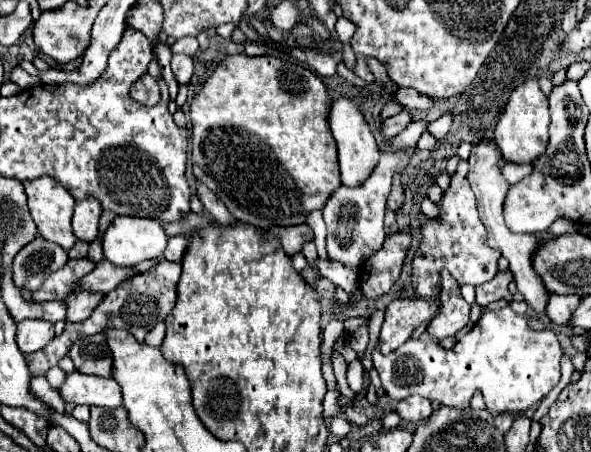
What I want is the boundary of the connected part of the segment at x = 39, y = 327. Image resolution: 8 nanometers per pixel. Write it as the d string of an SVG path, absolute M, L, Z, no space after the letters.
M22 320L18 324L18 348L24 354L42 350L54 338L54 324L48 320Z

